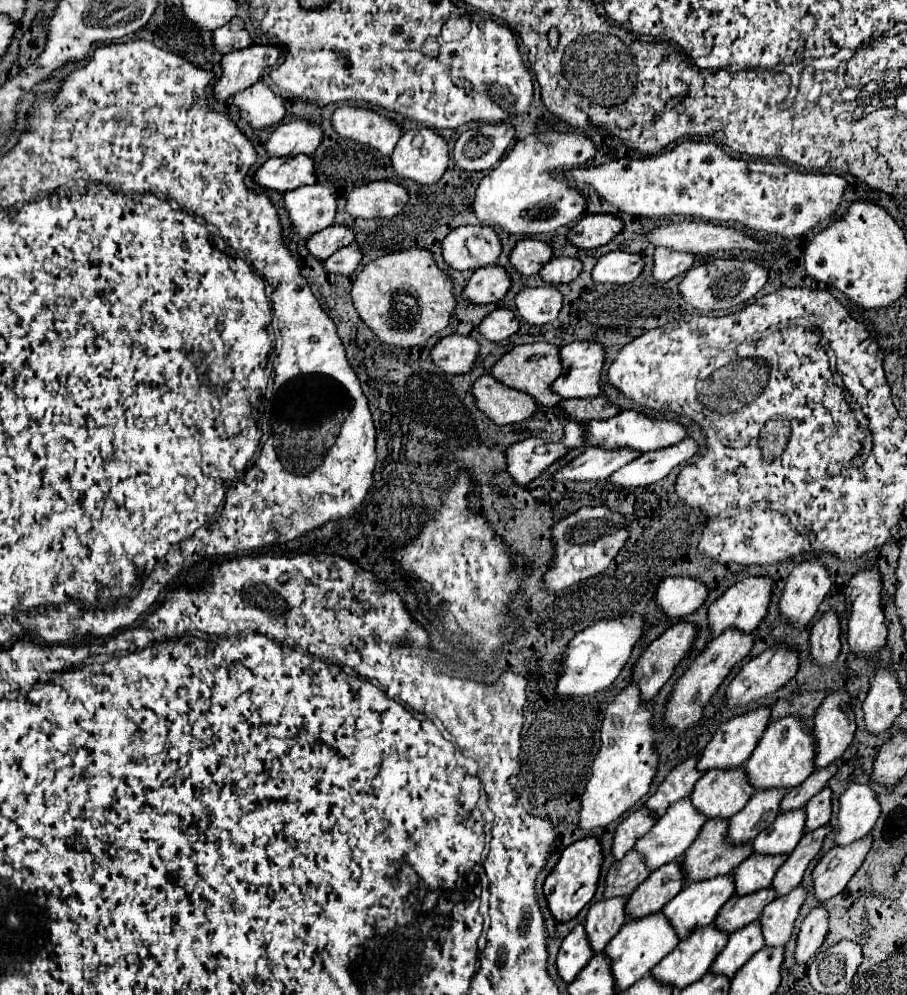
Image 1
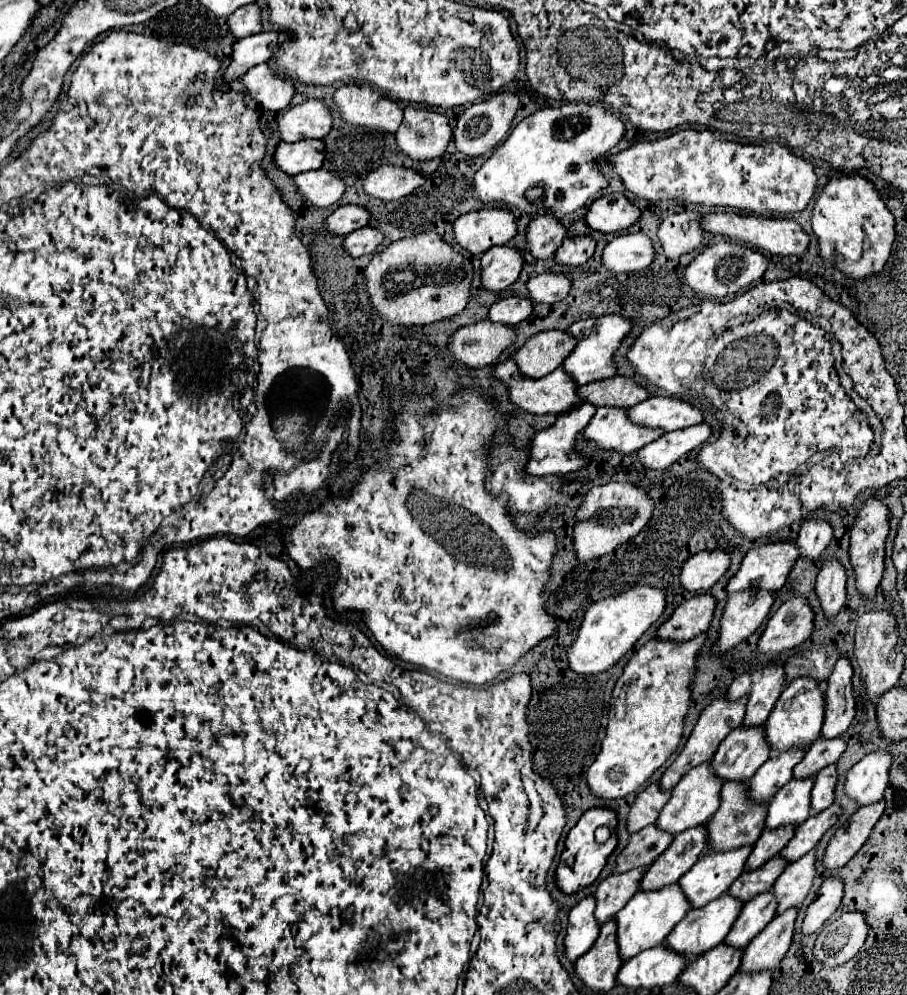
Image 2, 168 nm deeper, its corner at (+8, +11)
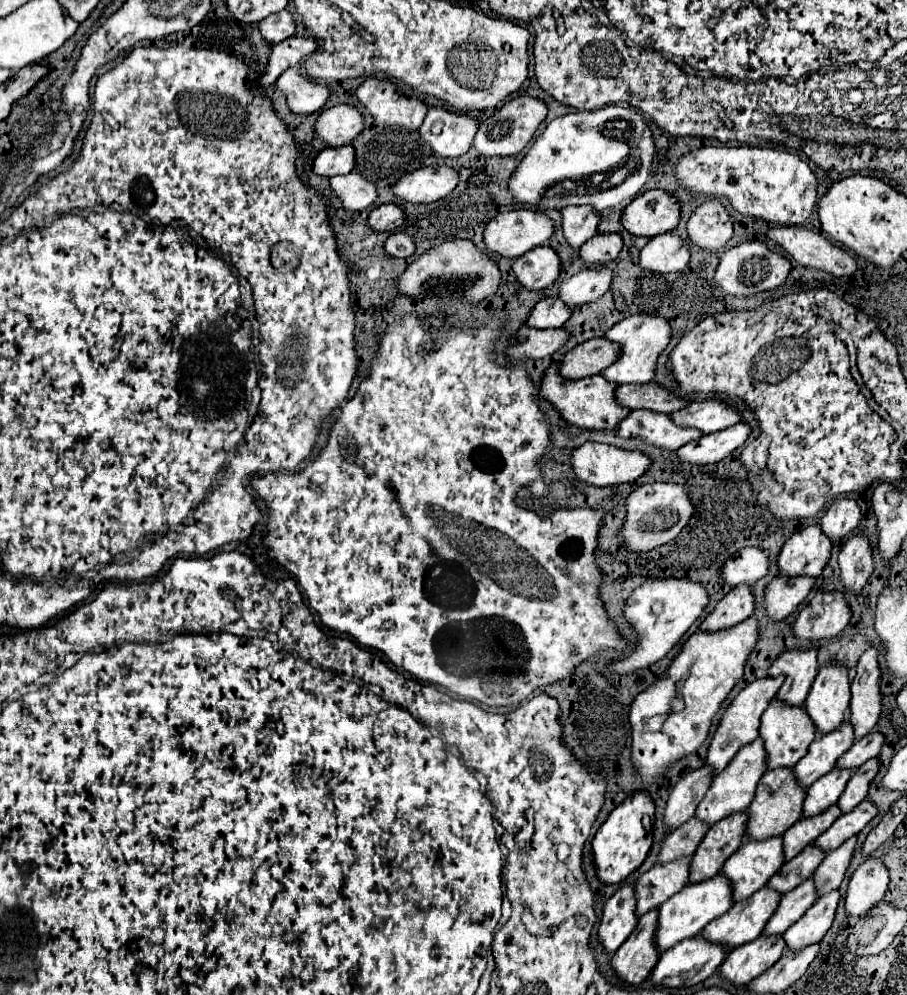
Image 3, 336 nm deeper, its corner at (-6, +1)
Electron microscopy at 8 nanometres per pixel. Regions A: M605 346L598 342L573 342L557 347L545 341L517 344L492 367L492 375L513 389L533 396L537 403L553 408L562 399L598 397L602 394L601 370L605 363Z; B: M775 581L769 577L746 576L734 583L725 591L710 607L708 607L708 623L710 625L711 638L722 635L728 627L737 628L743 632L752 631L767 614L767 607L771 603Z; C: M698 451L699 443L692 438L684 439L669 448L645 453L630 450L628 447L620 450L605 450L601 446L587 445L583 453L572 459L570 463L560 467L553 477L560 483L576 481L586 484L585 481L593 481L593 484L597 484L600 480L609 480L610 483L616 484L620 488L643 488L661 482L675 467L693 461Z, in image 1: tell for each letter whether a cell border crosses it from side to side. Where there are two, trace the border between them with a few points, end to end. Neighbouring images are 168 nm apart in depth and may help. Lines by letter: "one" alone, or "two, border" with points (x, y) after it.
A: two, border (560, 348), (559, 356), (562, 371), (551, 383), (551, 388), (562, 398)
B: one
C: two, border (642, 454), (621, 466), (609, 479)

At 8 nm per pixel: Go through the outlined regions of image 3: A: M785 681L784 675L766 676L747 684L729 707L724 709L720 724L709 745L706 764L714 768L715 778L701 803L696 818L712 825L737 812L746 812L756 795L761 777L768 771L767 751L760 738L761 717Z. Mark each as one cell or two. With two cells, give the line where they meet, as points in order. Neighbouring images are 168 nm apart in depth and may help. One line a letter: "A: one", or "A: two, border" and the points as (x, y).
A: two, border (759, 737), (757, 736), (744, 745), (724, 768), (716, 774)

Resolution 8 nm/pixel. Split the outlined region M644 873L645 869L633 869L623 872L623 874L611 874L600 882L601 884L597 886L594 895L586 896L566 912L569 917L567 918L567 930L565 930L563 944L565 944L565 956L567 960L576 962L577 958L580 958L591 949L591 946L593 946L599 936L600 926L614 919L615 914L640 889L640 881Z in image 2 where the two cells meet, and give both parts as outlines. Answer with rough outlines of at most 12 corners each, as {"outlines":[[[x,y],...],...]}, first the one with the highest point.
{"outlines":[[[645,869],[611,874],[594,893],[599,926],[640,889]],[[594,895],[567,911],[563,944],[576,962],[591,949],[600,926]]]}

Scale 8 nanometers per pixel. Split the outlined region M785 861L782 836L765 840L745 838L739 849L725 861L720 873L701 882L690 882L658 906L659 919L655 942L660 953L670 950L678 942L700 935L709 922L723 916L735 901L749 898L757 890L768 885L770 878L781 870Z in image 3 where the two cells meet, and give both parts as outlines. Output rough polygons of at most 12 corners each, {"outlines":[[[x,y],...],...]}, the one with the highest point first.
{"outlines":[[[782,836],[748,837],[725,861],[734,899],[752,896],[781,870]],[[721,873],[658,906],[660,953],[700,935],[735,901]]]}

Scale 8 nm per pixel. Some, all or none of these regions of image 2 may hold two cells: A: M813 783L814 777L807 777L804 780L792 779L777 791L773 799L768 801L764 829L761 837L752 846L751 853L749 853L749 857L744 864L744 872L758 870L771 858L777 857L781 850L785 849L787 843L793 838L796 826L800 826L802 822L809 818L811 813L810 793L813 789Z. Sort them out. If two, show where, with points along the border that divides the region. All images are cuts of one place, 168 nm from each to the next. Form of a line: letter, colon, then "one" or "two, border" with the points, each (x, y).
A: two, border (795, 827), (793, 825), (784, 825), (780, 828), (764, 829)

